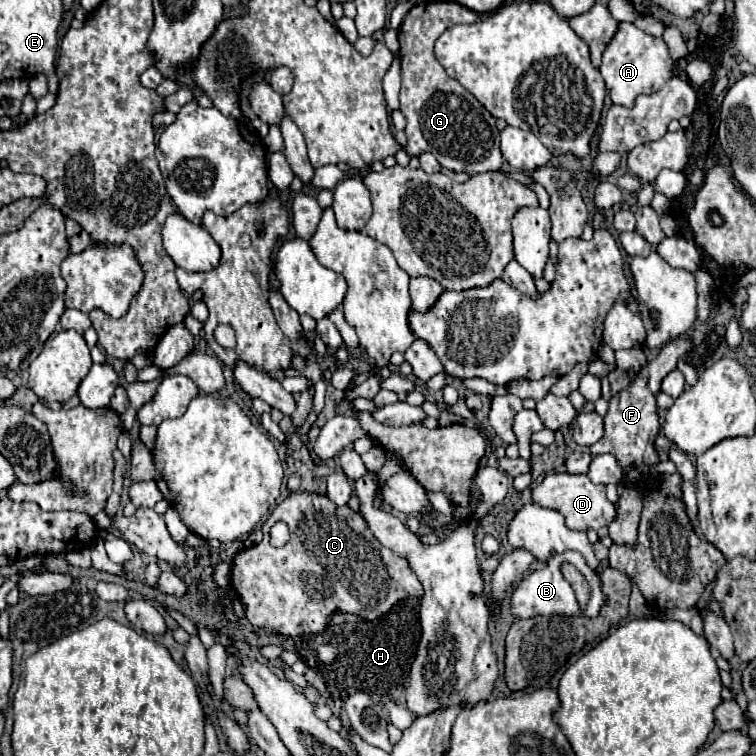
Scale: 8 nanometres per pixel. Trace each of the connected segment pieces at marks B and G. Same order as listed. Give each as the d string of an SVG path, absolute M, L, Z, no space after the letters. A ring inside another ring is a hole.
M565 551L561 555L555 555L547 561L547 565L543 569L537 569L533 571L531 575L527 575L519 585L517 589L513 591L511 595L511 611L515 617L521 617L521 619L529 619L533 615L579 615L581 609L579 609L579 603L577 603L577 597L575 597L575 591L573 587L569 585L569 581L563 577L561 573L561 563L571 563L589 583L591 587L591 597L589 597L589 603L587 603L587 609L585 609L585 615L589 617L597 617L599 615L599 609L603 605L603 593L601 593L601 585L599 585L599 575L587 567L585 559L581 559L581 555L577 551Z
M429 1L429 3L419 3L413 5L407 17L403 19L399 27L399 57L401 57L401 67L403 67L403 83L401 83L401 111L407 119L405 135L407 135L407 145L405 151L409 155L419 155L421 151L429 151L435 155L435 159L455 171L455 173L467 173L467 175L477 175L477 173L487 173L487 171L499 171L503 165L503 155L499 151L499 131L495 127L495 117L455 79L451 79L441 63L437 61L433 53L433 45L439 39L439 35L457 25L457 23L477 23L481 17L467 9L461 7L455 1Z

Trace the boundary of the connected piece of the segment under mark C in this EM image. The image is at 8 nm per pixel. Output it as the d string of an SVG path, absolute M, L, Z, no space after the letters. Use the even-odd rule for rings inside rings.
M291 493L271 511L261 531L263 541L237 553L233 561L235 567L231 571L233 589L245 603L245 617L253 627L265 627L287 637L317 635L329 625L333 613L353 613L363 619L377 619L395 603L407 597L423 595L423 587L409 563L377 543L375 535L367 533L367 525L359 525L359 521L347 521L347 505L337 507L325 495ZM275 521L285 521L291 531L289 543L281 549L269 543L269 527Z

